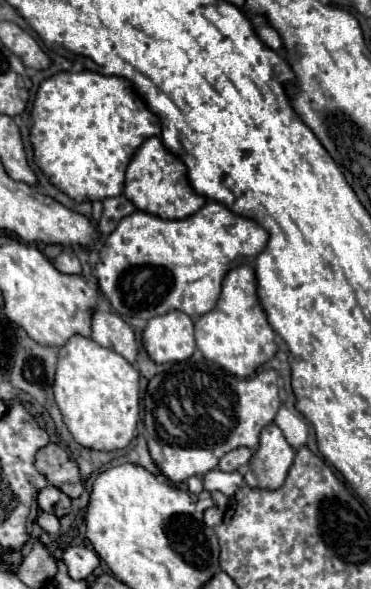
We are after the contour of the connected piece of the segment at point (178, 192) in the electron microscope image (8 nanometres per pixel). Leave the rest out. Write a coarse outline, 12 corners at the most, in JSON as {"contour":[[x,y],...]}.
{"contour":[[148,138],[126,170],[138,210],[186,218],[206,202],[182,158]]}

